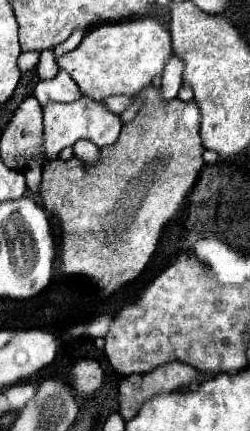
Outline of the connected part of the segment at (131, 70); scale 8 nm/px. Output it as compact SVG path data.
M135 18L125 22L101 24L85 34L81 44L61 56L61 68L69 72L83 96L93 100L105 100L113 94L135 96L153 76L163 72L165 60L171 56L171 34L155 18Z

